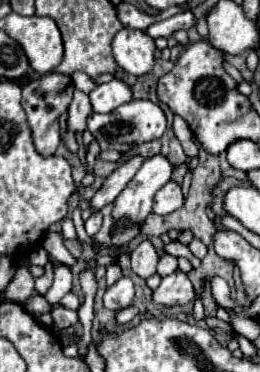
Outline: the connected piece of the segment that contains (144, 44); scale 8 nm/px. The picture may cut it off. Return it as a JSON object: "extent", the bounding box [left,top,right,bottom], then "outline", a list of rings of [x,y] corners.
{"extent":[112,29,154,77],"outline":[[[122,29],[112,41],[112,53],[120,69],[140,77],[154,67],[154,41],[138,29]]]}

